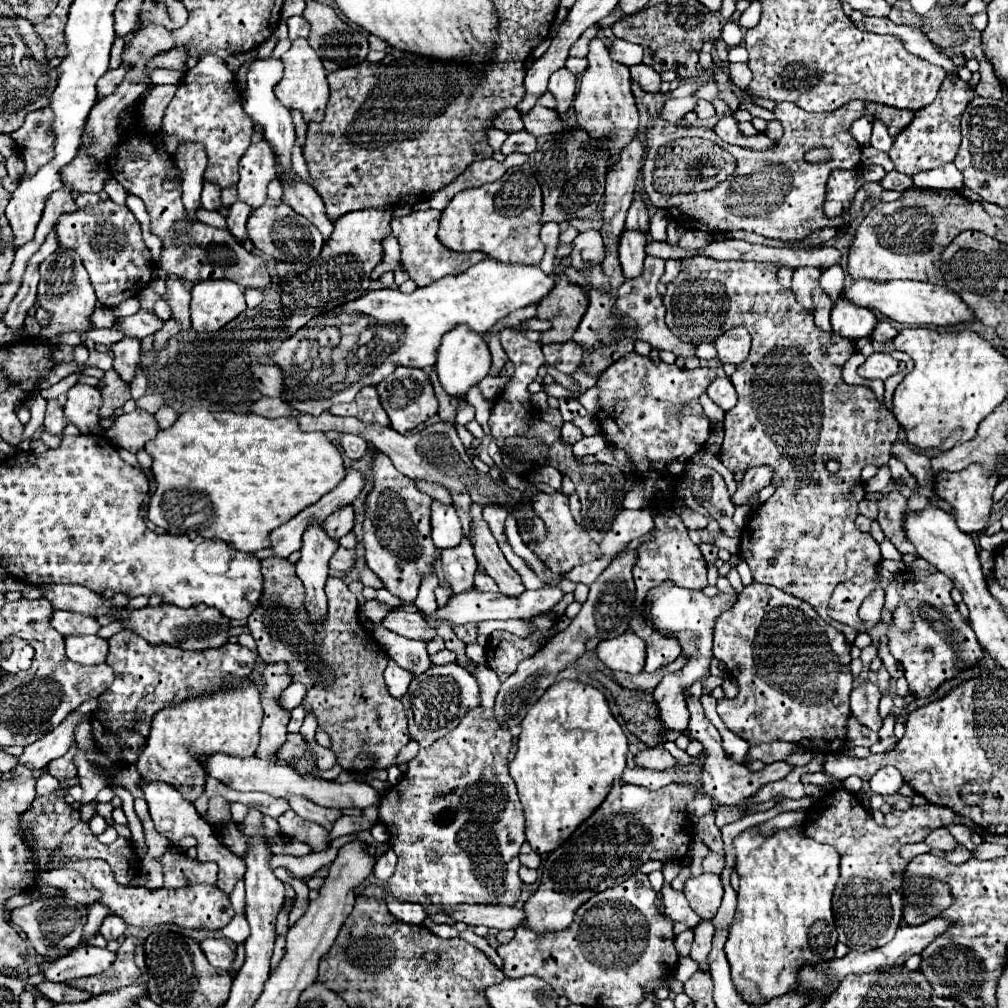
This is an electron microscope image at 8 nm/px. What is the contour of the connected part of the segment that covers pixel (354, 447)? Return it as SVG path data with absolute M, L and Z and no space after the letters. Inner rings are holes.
M341 433L339 443L349 459L361 459L367 455L367 449L369 449L365 439L361 439L359 435L353 435L353 433Z

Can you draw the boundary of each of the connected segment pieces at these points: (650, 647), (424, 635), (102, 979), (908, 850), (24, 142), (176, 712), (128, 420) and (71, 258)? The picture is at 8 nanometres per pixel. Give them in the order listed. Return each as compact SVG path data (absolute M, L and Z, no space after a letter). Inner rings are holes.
M639 615L631 621L631 629L647 643L647 663L645 663L645 669L643 669L645 673L659 671L659 669L667 667L669 663L673 663L681 655L679 643L675 639L661 635L653 627L649 627L645 623L643 615Z
M397 611L397 613L389 613L383 621L383 627L403 635L407 639L421 639L421 641L431 641L437 637L437 631L433 627L429 627L427 619L421 613L409 613L409 611Z
M127 937L121 945L121 955L115 959L115 963L105 973L81 977L81 979L69 979L65 983L69 987L89 991L91 995L101 995L101 993L107 993L107 991L113 991L113 989L119 989L119 987L133 985L141 975L139 967L133 961L135 943L137 943L135 937Z
M924 842L907 844L901 848L900 856L907 861L911 861L917 855L928 853L930 850L930 847Z
M49 107L41 111L33 111L25 117L25 123L11 133L13 141L17 143L17 151L25 161L25 175L35 173L53 157L53 135L49 133L49 123L53 113Z
M237 679L233 687L221 687L197 699L185 699L173 707L163 707L153 717L145 751L137 761L143 779L165 781L177 787L187 801L195 801L205 785L205 771L197 763L199 755L223 751L235 757L251 757L259 745L259 727L263 719L261 695L247 679Z
M135 409L131 413L123 413L115 419L113 427L105 431L107 439L117 449L127 449L131 453L139 453L147 441L155 439L159 431L159 423L155 415Z
M63 249L63 257L47 257L41 263L41 281L39 281L39 305L51 311L53 319L49 329L43 329L39 333L39 339L47 343L57 343L55 337L65 331L85 331L91 329L89 315L95 309L95 291L89 281L89 275L81 263L81 257L77 251Z

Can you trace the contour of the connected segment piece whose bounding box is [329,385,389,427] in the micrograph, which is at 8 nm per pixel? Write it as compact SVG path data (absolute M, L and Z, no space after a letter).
M373 385L363 387L351 403L333 405L329 411L333 415L345 415L345 417L361 419L363 423L381 423L385 427L389 425L389 417L385 413L385 409L381 407L381 401L377 399L377 389Z

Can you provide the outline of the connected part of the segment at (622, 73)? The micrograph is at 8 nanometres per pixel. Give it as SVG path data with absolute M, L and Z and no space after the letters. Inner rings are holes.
M599 37L589 41L589 53L587 53L587 69L579 83L579 93L575 99L575 111L577 121L581 127L585 127L593 137L613 137L613 149L611 157L617 159L619 151L633 139L639 127L639 113L635 97L631 93L631 75L629 68L621 63L615 63L609 57L607 47Z

